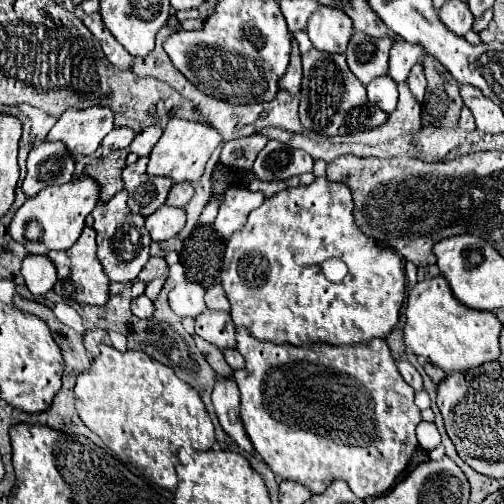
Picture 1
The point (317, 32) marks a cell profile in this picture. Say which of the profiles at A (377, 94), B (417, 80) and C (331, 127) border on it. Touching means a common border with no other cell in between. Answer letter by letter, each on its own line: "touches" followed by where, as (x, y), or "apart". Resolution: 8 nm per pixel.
A: apart
B: apart
C: touches (327, 51)

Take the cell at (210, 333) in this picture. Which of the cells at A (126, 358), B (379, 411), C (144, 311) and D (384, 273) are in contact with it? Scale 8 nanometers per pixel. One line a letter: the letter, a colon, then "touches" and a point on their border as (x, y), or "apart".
A: apart
B: touches (235, 337)
C: apart
D: touches (232, 320)

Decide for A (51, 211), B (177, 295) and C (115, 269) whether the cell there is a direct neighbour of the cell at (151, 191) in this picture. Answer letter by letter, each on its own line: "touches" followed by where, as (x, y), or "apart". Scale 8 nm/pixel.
A: apart
B: apart
C: touches (128, 207)

